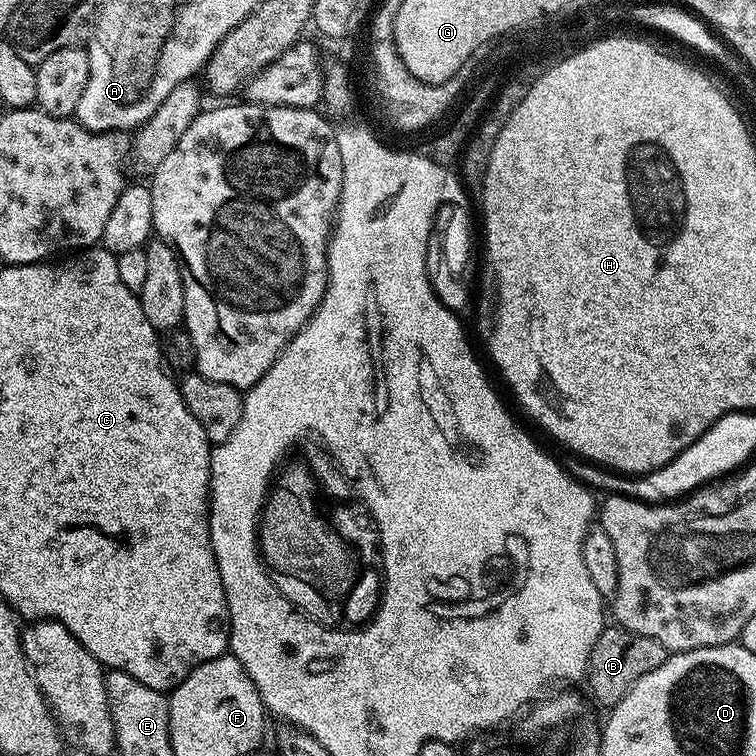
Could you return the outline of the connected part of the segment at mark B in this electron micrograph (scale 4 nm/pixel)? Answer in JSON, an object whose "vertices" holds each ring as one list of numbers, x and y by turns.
{"vertices":[[619,626,605,627,604,632,594,642,594,650,590,650,590,662,586,673,586,685,592,691,592,696,604,707,610,710,642,678,642,674,650,674,650,670,658,670,662,662,668,659,670,653,662,646,662,642,654,642,654,638,646,638,642,634,634,634]]}

